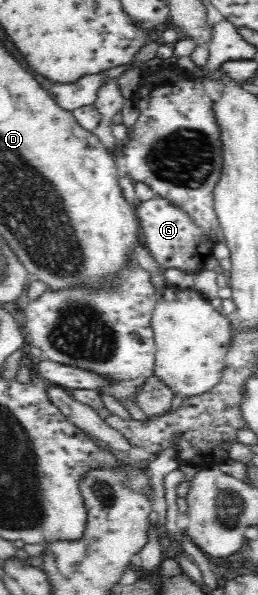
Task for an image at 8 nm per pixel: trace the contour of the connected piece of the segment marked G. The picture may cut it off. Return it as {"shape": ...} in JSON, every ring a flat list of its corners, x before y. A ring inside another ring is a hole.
{"shape":[[156,196,150,200,136,204,144,246,159,266,164,269,184,270,196,273,213,258,216,242,195,222,184,207,176,205,171,199]]}

